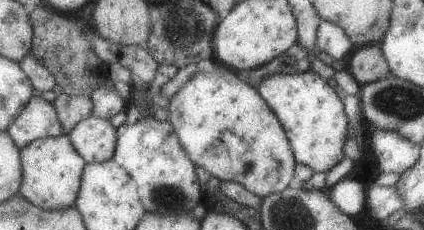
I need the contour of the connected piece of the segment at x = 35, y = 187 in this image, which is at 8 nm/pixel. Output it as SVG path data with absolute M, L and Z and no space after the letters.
M67 135L39 138L20 149L22 182L20 195L42 210L74 207L81 187L85 160L75 151Z

